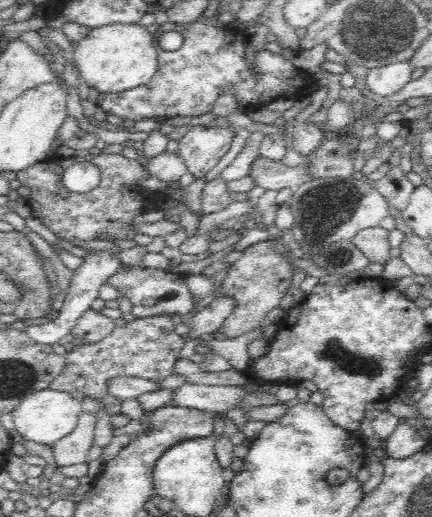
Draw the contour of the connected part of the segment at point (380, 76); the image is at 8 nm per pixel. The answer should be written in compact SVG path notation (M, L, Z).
M410 60L372 68L367 73L365 85L381 100L400 91L410 81L411 72Z

